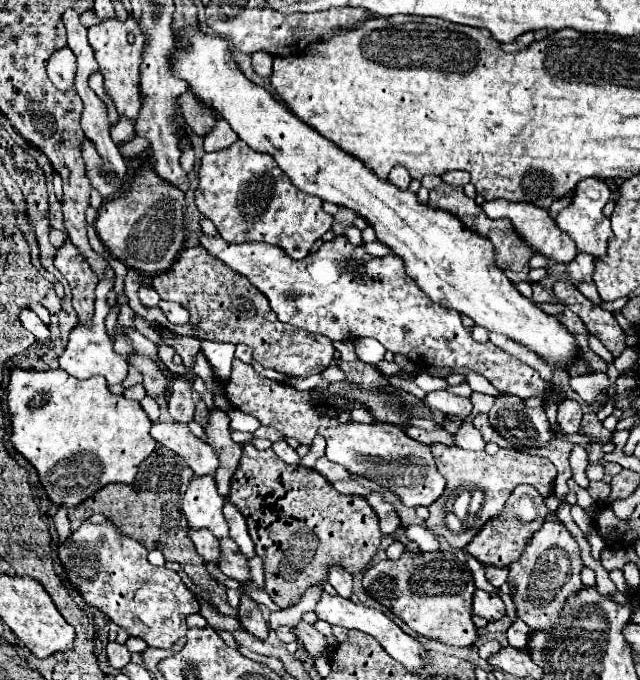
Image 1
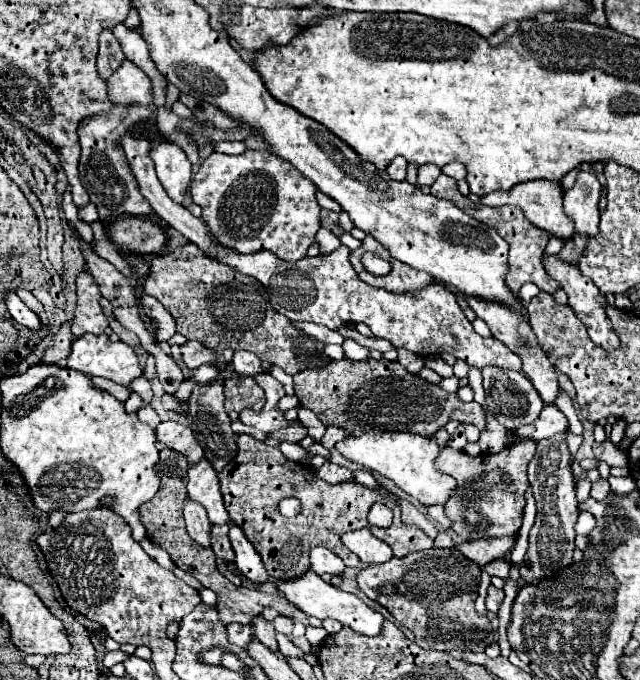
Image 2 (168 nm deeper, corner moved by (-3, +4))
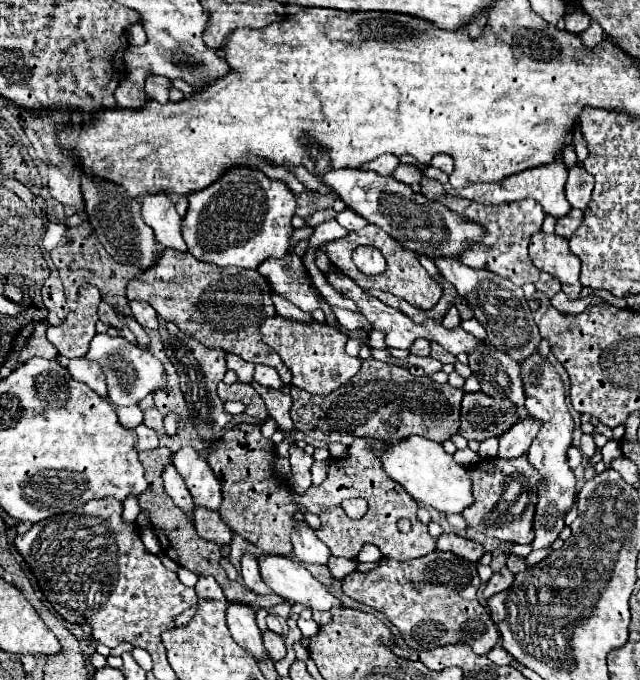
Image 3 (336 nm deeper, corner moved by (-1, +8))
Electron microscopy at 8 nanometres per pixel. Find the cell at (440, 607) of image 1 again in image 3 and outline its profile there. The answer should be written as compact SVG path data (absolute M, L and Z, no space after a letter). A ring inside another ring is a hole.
M441 551L405 563L385 557L379 567L367 573L355 571L343 579L343 593L381 611L399 629L407 647L433 649L447 643L467 643L477 655L485 655L495 647L499 631L489 611L477 601L477 589L477 565ZM431 571L447 571L447 585L439 583Z

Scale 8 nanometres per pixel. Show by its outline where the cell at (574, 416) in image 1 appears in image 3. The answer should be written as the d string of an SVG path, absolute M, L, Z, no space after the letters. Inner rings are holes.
M525 417L517 425L513 425L513 429L509 429L503 437L499 437L497 457L499 459L513 459L513 457L525 455L531 441L535 439L539 427L541 427L541 423L533 421L531 417Z

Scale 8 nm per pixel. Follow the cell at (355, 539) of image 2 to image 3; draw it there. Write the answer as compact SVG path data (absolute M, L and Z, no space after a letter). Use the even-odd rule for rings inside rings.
M363 545L363 549L359 551L359 555L357 555L357 561L361 561L361 563L375 563L375 561L379 561L383 555L381 555L381 551L377 549L377 547L373 547L373 545Z

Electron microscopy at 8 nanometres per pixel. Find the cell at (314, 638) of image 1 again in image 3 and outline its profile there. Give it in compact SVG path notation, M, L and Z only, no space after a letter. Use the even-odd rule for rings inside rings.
M159 447L159 449L153 449L153 451L141 451L139 453L139 461L143 463L145 467L145 477L149 481L149 487L145 489L145 493L141 493L139 497L139 503L141 503L141 509L147 511L151 515L151 527L159 539L159 543L163 545L163 553L167 557L171 557L177 565L193 571L195 575L213 575L215 581L219 583L219 587L223 589L227 601L231 603L245 603L245 605L251 605L255 609L261 609L261 607L273 607L277 603L281 603L283 599L277 597L275 593L271 595L257 595L257 593L251 593L245 585L237 583L237 581L231 581L227 577L227 573L221 569L219 565L219 559L221 559L221 553L219 553L219 545L213 543L213 541L205 541L197 535L195 527L193 527L193 521L189 521L189 517L185 517L185 513L181 513L181 509L177 509L177 505L173 505L173 501L169 501L169 495L165 493L163 489L163 481L161 481L161 473L165 469L167 463L171 463L171 451L165 449L165 447Z

